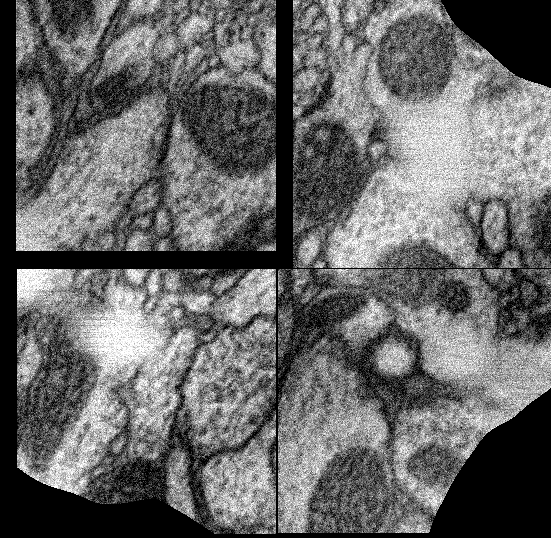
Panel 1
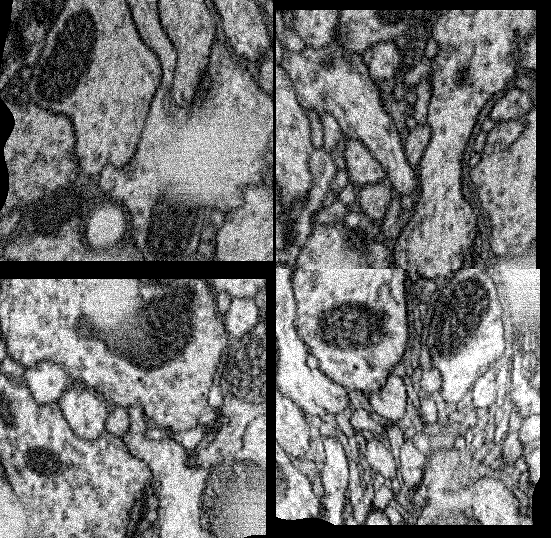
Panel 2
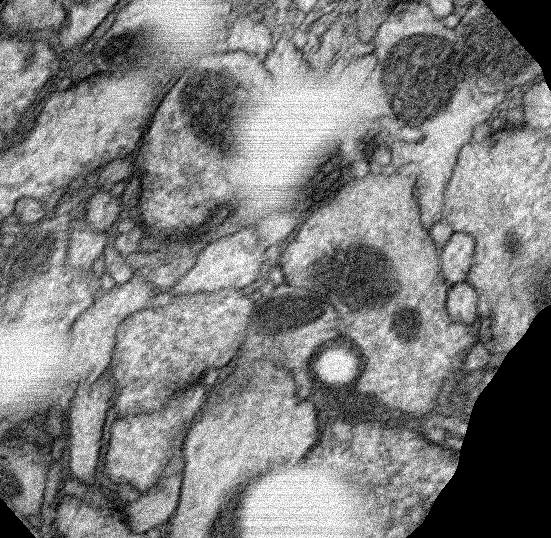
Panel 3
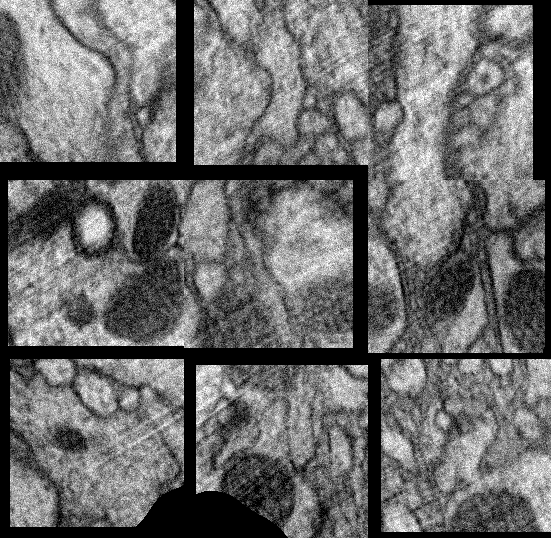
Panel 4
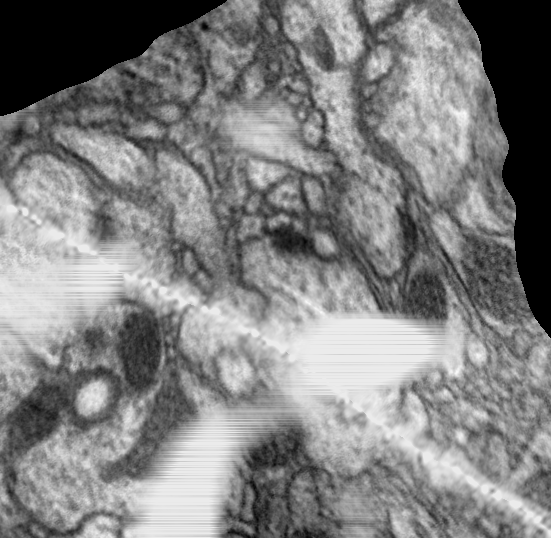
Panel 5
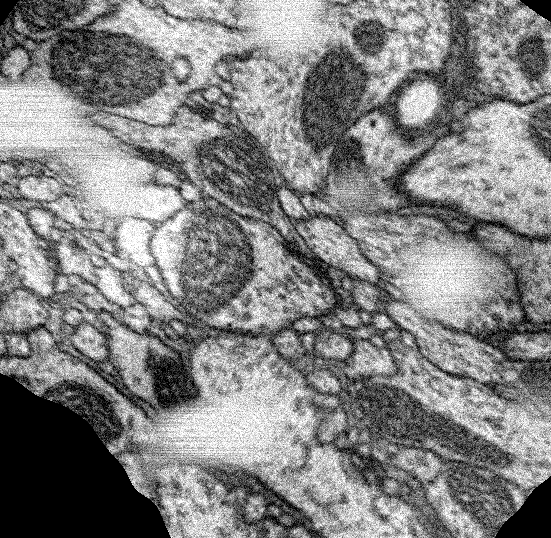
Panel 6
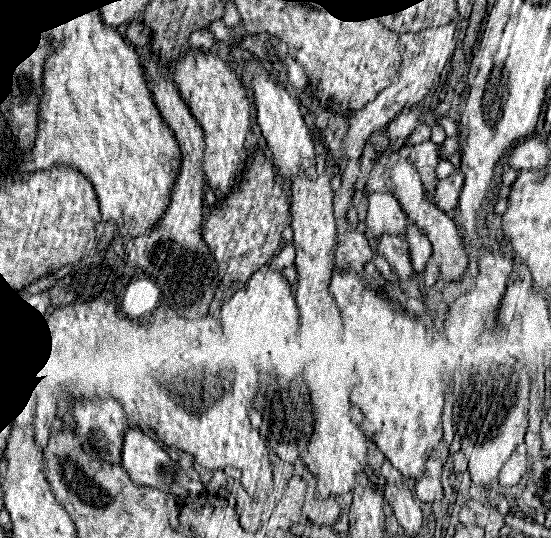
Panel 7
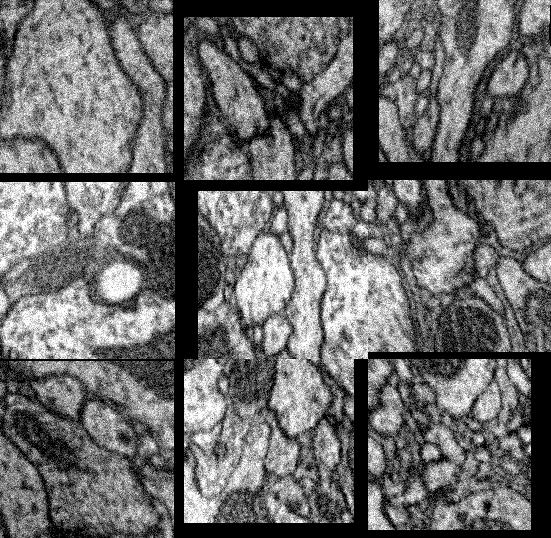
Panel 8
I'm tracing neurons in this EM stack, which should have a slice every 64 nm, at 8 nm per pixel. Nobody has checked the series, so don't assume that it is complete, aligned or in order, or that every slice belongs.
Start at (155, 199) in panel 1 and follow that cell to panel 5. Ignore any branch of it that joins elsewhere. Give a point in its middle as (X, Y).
(312, 185)

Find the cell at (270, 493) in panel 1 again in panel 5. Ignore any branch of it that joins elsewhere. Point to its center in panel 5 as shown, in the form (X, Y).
(61, 190)

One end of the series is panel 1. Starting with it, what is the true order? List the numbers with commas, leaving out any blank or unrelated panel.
1, 6, 3, 4, 2, 5, 8, 7

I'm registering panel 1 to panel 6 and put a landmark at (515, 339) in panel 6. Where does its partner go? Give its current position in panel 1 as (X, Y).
(182, 450)

